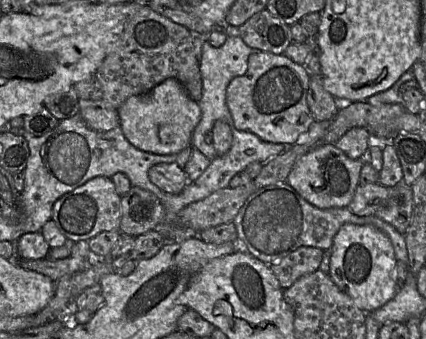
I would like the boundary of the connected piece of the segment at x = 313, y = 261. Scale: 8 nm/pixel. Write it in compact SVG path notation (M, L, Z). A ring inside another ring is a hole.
M300 247L282 260L270 266L283 289L291 287L303 275L317 271L324 250L315 247Z

